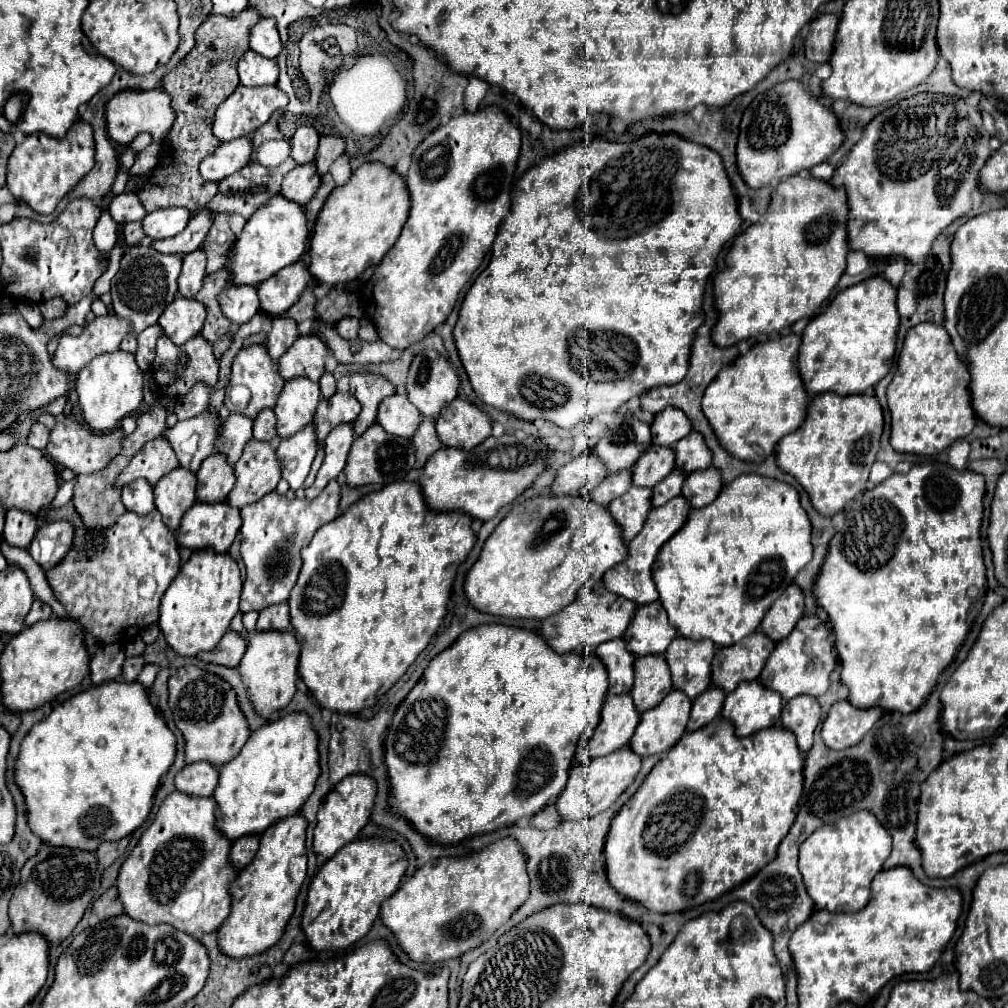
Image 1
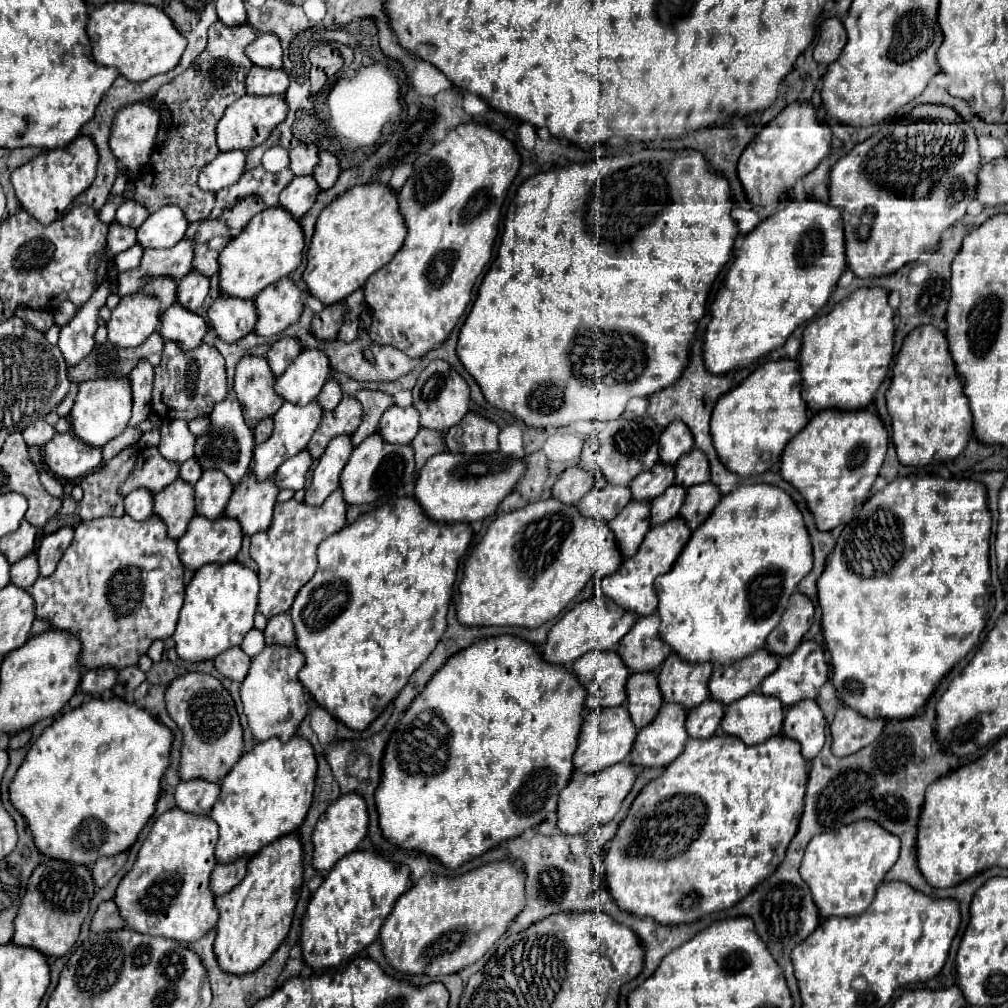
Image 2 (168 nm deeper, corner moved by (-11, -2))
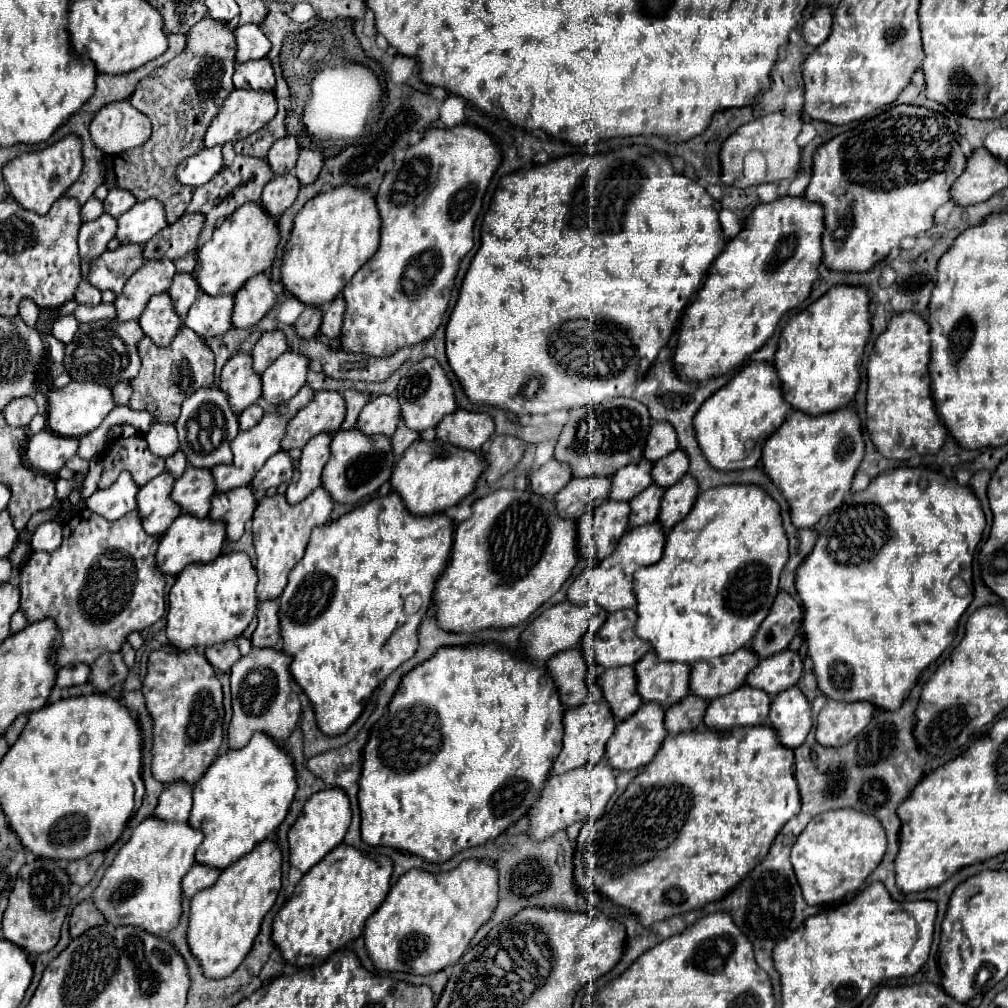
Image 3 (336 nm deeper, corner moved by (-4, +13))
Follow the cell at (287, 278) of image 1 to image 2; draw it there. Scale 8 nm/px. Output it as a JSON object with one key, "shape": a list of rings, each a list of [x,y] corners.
{"shape":[[[290,277],[280,279],[266,287],[256,299],[256,327],[254,333],[260,337],[274,337],[288,325],[296,323],[302,315],[302,291],[292,283]]]}

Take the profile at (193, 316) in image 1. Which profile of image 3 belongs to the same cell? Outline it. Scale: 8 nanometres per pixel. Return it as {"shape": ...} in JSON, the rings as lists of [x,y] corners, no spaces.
{"shape":[[[167,292],[157,294],[149,300],[145,312],[139,318],[139,324],[145,336],[149,336],[159,346],[171,344],[171,340],[177,336],[177,332],[183,326],[181,316],[177,316],[177,312],[173,310],[173,304]]]}

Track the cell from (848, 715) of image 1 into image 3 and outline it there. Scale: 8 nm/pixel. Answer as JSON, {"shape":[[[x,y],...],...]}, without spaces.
{"shape":[[[827,700],[827,704],[817,716],[817,730],[815,730],[817,742],[827,748],[847,744],[871,722],[873,710],[875,708],[871,702]]]}

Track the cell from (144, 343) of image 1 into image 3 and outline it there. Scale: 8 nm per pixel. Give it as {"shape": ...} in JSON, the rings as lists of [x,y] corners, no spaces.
{"shape":[[[97,320],[81,324],[73,342],[65,350],[65,370],[73,380],[99,382],[113,388],[121,380],[131,380],[141,366],[137,344],[143,338],[139,322],[119,322],[119,320]]]}

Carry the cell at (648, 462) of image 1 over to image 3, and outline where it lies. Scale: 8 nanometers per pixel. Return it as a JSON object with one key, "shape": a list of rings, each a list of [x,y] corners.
{"shape":[[[639,460],[635,464],[627,464],[627,468],[621,468],[615,472],[611,480],[611,498],[613,500],[631,500],[639,492],[643,492],[653,480],[651,480],[651,468],[653,464],[649,460]]]}

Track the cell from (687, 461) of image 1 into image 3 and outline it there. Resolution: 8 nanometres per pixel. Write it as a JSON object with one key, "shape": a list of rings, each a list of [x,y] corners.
{"shape":[[[677,448],[675,452],[667,454],[663,460],[657,460],[653,464],[651,474],[653,474],[655,484],[669,488],[687,474],[687,456],[683,456],[683,452],[679,452],[679,448]]]}

